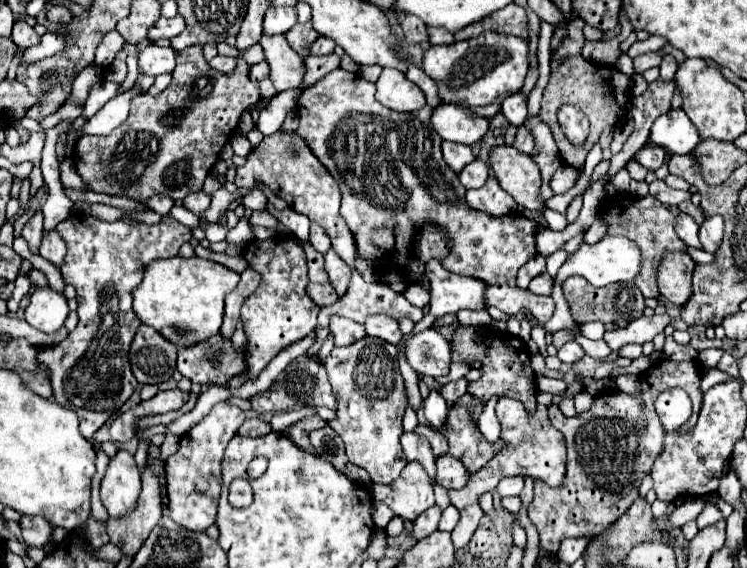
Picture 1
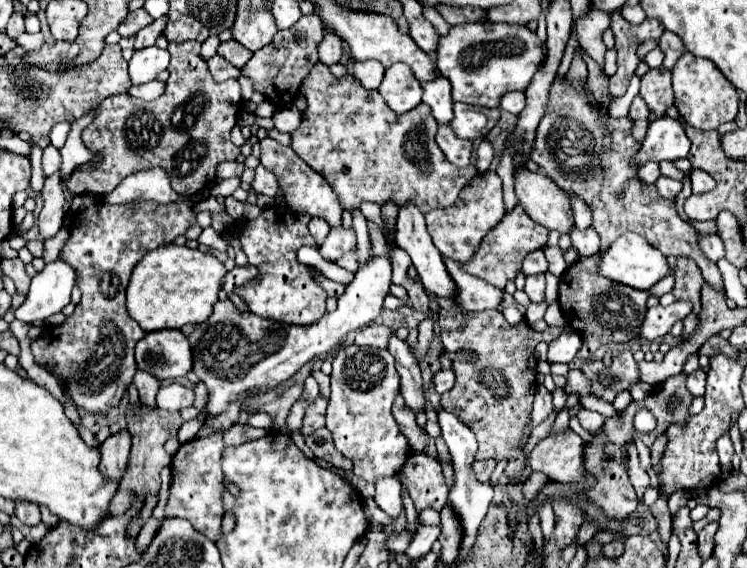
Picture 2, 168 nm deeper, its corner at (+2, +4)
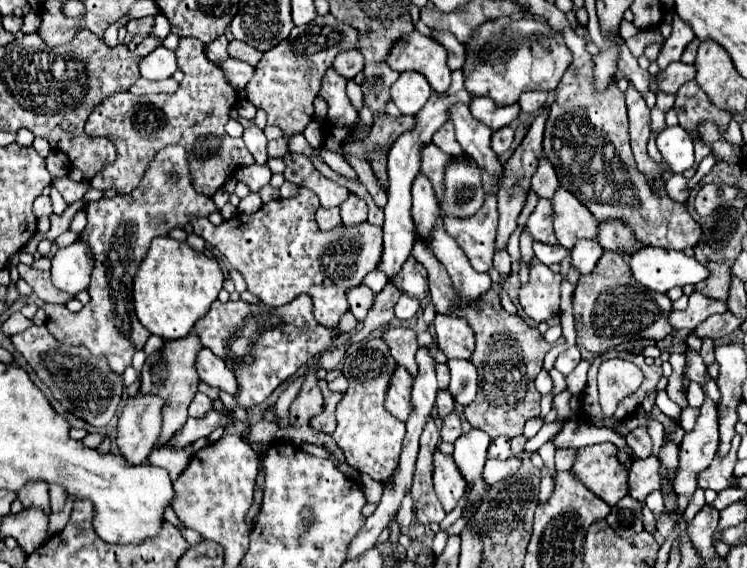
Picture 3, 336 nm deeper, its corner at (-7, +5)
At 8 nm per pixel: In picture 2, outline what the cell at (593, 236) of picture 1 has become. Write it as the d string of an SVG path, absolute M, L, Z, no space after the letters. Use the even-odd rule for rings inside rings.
M594 227L588 229L572 229L572 245L580 255L596 255L600 251L600 235Z

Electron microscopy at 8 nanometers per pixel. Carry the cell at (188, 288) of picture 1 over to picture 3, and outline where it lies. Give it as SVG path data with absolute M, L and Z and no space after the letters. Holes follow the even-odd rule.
M169 236L165 238L155 238L133 278L133 304L135 304L135 314L139 322L151 332L161 336L163 340L175 340L183 338L191 332L193 324L205 316L211 308L211 304L217 300L219 290L223 288L223 272L217 264L217 260L207 258L201 252L195 252L187 242L177 242Z

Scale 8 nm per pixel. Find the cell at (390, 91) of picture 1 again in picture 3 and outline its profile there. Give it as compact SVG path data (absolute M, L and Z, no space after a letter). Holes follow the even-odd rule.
M403 72L391 88L391 100L403 114L415 116L431 96L429 82L417 72Z

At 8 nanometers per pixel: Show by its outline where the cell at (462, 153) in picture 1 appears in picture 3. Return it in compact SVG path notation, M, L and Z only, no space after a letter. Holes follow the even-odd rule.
M445 122L435 134L433 134L433 144L439 146L443 152L447 152L449 156L459 156L461 154L461 146L457 144L457 138L455 138L455 128L453 128L453 122Z

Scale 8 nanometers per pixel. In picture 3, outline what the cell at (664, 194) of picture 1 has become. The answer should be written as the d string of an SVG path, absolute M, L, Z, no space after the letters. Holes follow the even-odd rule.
M669 176L665 182L665 192L673 202L687 200L687 178L685 176Z

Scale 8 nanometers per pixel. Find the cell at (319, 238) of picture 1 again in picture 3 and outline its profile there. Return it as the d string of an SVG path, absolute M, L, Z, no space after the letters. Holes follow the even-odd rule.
M319 208L317 210L317 224L321 230L331 230L337 224L341 224L339 208Z

